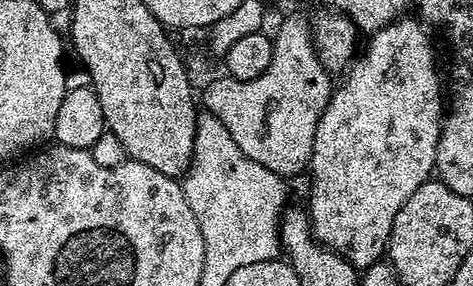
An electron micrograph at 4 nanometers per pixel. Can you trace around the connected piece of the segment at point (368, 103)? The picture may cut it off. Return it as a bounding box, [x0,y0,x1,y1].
[307,16,443,268]

